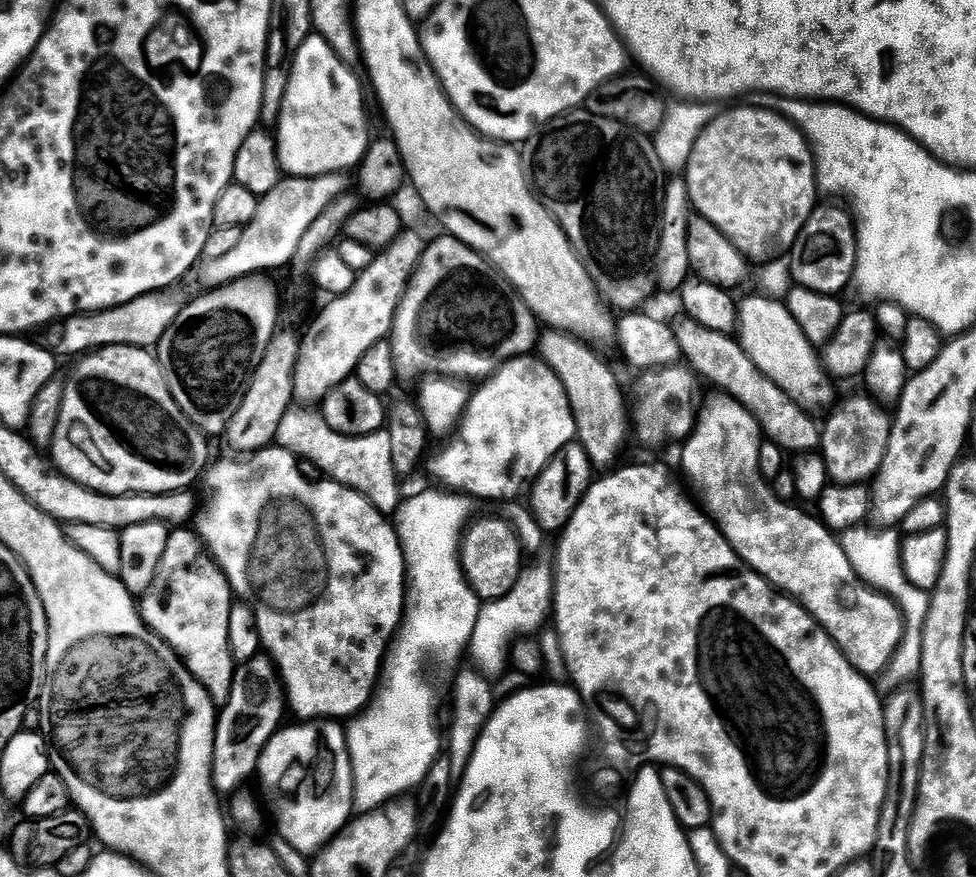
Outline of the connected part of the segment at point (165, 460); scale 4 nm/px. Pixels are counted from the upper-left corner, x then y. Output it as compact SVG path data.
M110 346L98 348L95 352L85 355L79 361L80 364L72 372L72 377L67 377L64 386L64 401L62 402L62 414L58 418L58 430L56 437L50 445L50 456L57 468L65 472L70 479L86 486L92 492L101 492L111 496L129 496L130 494L162 494L163 492L183 492L191 489L196 479L205 475L209 467L208 443L209 437L196 427L194 421L174 402L170 394L170 386L164 377L164 371L159 359L149 349L135 348L134 346Z

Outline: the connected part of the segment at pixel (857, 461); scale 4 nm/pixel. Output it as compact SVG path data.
M867 395L852 396L828 421L823 421L819 451L832 484L864 484L871 481L886 458L893 417Z

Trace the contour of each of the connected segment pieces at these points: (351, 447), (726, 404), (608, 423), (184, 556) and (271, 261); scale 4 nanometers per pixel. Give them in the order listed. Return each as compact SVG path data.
M306 408L289 409L279 427L276 442L279 447L290 450L297 459L312 462L325 477L362 494L375 508L390 516L398 509L402 496L398 494L396 476L398 469L393 464L390 434L380 429L364 436L338 434L325 422L323 413Z
M715 395L705 402L701 412L699 409L692 435L683 445L684 472L700 487L700 496L704 499L703 511L715 521L720 533L727 538L740 559L764 577L773 588L791 596L797 604L803 606L816 623L826 629L829 638L863 676L879 677L888 667L903 636L900 607L883 592L868 587L856 575L852 563L846 558L843 543L815 515L776 516L780 500L772 493L773 485L760 475L758 466L758 450L762 443L760 423L734 397Z
M548 330L545 333L545 336L543 333L539 337L538 352L566 390L576 422L578 442L597 469L611 469L628 440L628 428L630 432L630 408L624 405L620 384L615 374L608 369L607 362L596 353L599 351L595 347L566 332Z
M180 526L169 531L165 553L162 554L158 573L159 583L164 583L168 593L165 596L148 594L139 601L140 615L149 628L157 632L166 643L180 653L180 659L187 664L196 679L212 694L217 705L224 705L230 698L232 675L236 673L237 661L232 659L230 642L230 610L234 603L232 583L217 563L216 557L209 551L208 545L201 539L199 531L191 527Z
M331 172L325 176L294 176L281 179L270 194L260 197L258 214L244 228L244 237L230 254L222 254L217 260L205 259L199 265L201 289L221 288L223 284L231 284L233 280L243 280L253 274L268 274L271 268L291 265L294 254L298 250L298 242L302 242L302 234L310 230L314 218L330 206L340 196L349 191L348 176Z

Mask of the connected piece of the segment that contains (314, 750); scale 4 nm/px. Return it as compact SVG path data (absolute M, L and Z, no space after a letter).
M321 718L319 720L314 720L311 722L296 722L296 725L293 726L293 728L288 728L288 726L281 727L280 731L275 732L274 735L270 738L270 742L268 745L264 748L264 753L262 754L262 758L260 759L260 767L258 769L258 781L260 780L260 784L262 787L264 787L264 796L263 799L266 801L268 799L268 804L270 807L272 807L272 816L274 819L276 819L276 828L278 831L280 831L280 836L282 839L285 840L286 843L289 844L290 847L293 848L296 852L309 852L309 854L315 854L320 851L321 848L324 848L328 844L330 844L333 840L333 838L338 835L338 833L341 832L342 829L346 827L348 823L353 819L354 816L354 797L352 794L352 759L350 758L350 754L348 753L348 738L345 732L345 729L343 727L339 728L337 721L332 718Z

